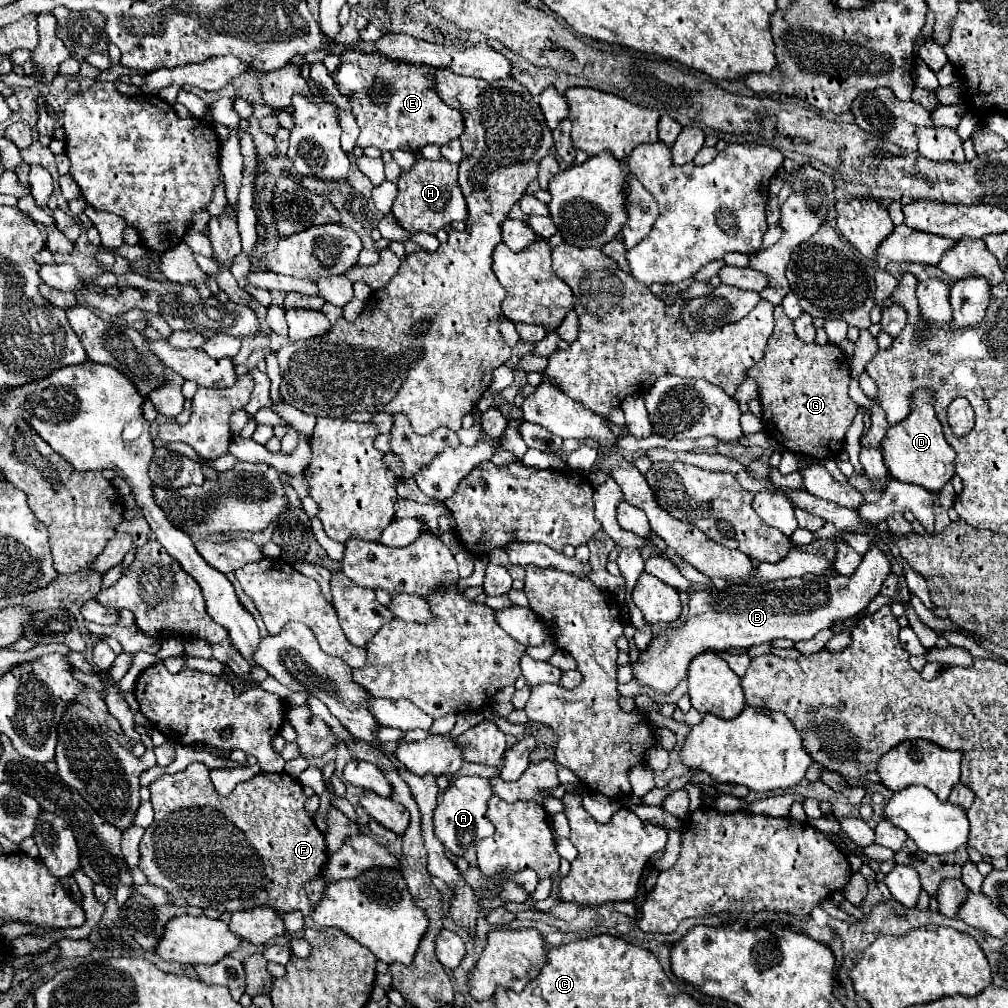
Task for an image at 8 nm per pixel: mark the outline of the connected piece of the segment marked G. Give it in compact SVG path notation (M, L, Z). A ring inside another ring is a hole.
M774 306L774 334L770 336L766 344L766 356L764 362L754 364L748 370L748 376L758 382L760 392L760 404L762 404L762 420L764 430L786 450L802 456L812 458L834 458L842 450L842 440L852 424L854 416L858 414L858 406L848 396L848 384L850 384L850 366L846 354L836 344L806 344L802 342L796 332L792 330L792 320L784 314L782 306Z

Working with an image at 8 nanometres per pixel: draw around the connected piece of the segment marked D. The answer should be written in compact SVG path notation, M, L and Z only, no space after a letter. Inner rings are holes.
M916 390L910 398L910 414L898 422L898 424L892 424L888 434L884 436L884 440L880 442L880 452L884 456L884 464L890 472L890 476L894 480L900 480L900 482L908 482L908 484L916 484L916 486L922 486L930 492L938 492L952 476L954 476L954 448L946 442L944 434L942 434L942 428L940 428L940 422L936 418L936 410L934 410L934 404L936 404L936 396L934 396L934 390Z

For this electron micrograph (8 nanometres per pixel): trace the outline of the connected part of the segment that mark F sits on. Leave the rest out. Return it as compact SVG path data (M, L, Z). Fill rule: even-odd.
M194 762L182 772L164 774L158 780L154 780L150 784L150 802L152 802L152 808L154 808L154 822L146 828L146 834L140 842L140 864L138 864L138 868L146 874L148 884L160 886L168 892L170 904L214 908L218 912L228 912L228 914L240 912L240 910L250 910L250 908L256 908L256 906L270 906L278 912L294 912L294 910L300 910L304 914L314 912L314 904L308 900L308 896L304 892L304 882L320 874L322 864L328 860L328 850L326 850L324 834L314 826L314 822L310 820L310 816L304 810L306 796L304 796L302 786L296 778L292 778L284 772L282 774L258 774L258 776L246 780L246 782L240 782L228 796L222 796L222 794L216 792L216 788L210 780L210 768L202 762Z

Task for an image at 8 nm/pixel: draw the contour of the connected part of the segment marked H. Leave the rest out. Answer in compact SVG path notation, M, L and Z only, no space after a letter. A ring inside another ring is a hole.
M444 156L440 160L418 158L414 166L404 170L398 178L398 196L392 204L392 214L404 230L430 234L448 228L456 220L466 220L468 210L458 186L458 164L446 160Z

